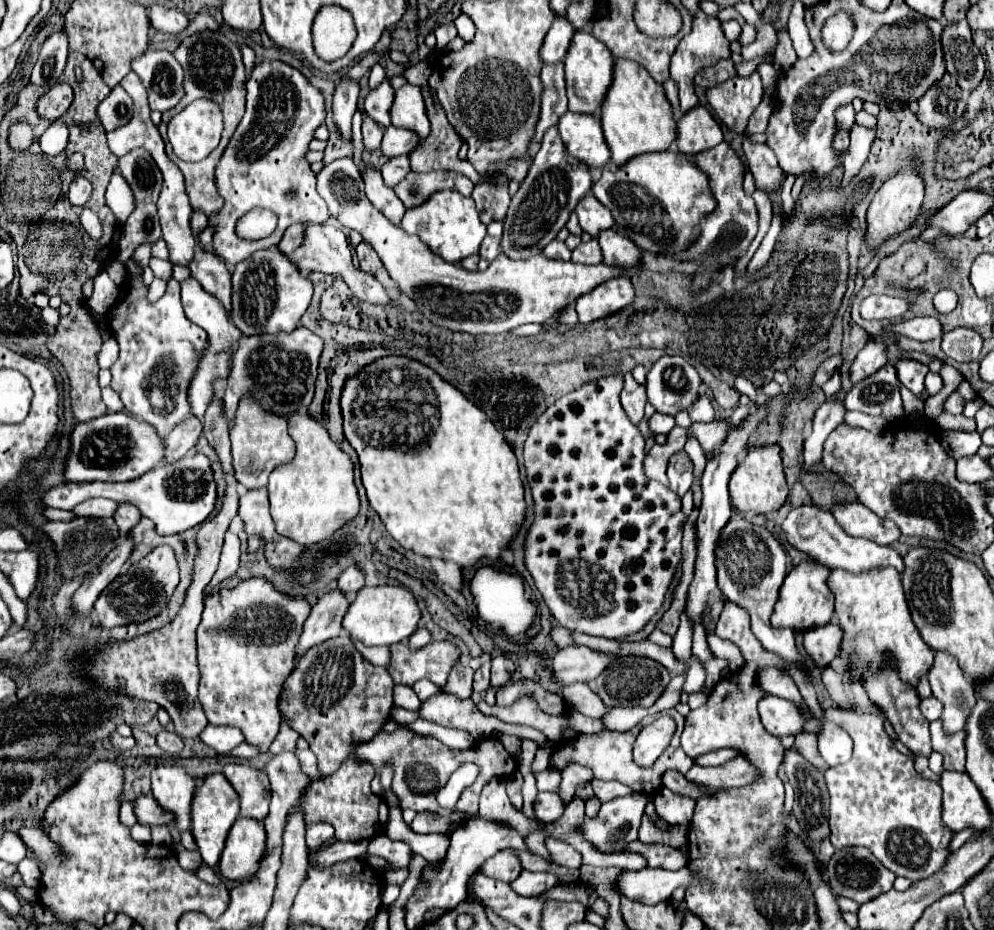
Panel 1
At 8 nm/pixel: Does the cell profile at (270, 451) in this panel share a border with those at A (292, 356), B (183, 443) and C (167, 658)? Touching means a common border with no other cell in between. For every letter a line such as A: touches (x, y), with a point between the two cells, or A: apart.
A: touches (259, 402)
B: apart
C: touches (231, 455)

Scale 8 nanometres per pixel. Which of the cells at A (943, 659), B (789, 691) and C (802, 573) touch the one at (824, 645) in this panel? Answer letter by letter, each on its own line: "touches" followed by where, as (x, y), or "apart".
A: apart
B: apart
C: touches (819, 625)

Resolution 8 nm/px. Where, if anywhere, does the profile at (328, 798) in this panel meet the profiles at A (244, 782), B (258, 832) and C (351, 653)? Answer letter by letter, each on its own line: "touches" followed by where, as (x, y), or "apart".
A: apart
B: apart
C: touches (335, 769)

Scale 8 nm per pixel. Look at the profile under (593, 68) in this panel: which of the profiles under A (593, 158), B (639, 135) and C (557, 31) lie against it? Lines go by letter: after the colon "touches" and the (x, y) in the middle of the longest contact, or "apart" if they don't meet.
A: touches (583, 112)
B: touches (609, 85)
C: touches (568, 46)

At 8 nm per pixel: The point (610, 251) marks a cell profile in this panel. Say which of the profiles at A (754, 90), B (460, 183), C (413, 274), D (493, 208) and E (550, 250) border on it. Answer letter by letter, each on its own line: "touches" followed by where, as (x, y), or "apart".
A: apart
B: apart
C: touches (618, 265)
D: apart
E: apart

